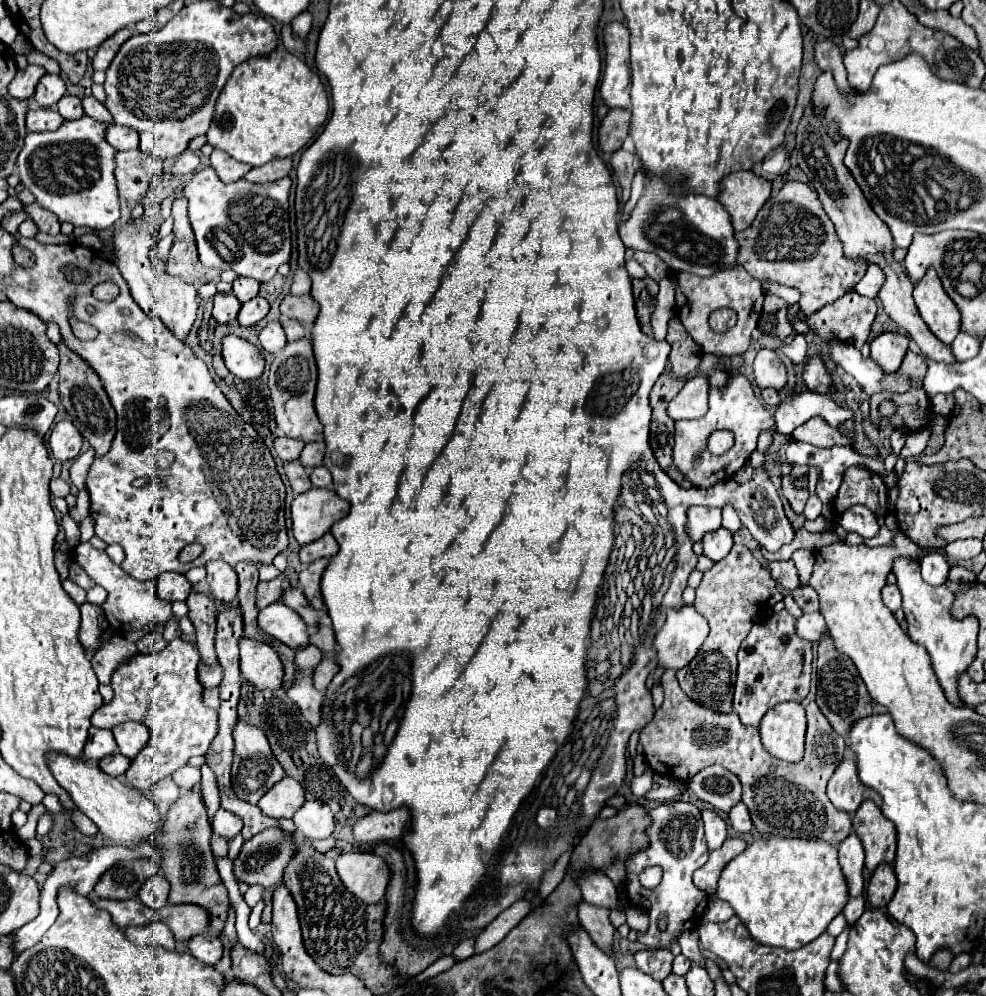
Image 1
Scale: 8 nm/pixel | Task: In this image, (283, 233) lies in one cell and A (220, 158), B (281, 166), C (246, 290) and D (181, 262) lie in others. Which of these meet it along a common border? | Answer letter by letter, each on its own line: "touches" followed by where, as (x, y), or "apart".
A: touches (220, 178)
B: touches (264, 182)
C: touches (249, 277)
D: touches (194, 238)

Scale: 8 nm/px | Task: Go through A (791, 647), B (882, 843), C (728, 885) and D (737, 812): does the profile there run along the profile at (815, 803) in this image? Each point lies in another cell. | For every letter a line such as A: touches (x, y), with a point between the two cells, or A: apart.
A: touches (740, 719)
B: touches (851, 823)
C: touches (801, 838)
D: touches (749, 813)

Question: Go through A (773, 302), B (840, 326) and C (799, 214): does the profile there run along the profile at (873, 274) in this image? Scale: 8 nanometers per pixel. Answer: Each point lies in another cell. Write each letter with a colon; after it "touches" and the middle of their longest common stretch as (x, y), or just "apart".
A: apart
B: touches (862, 296)
C: touches (860, 279)

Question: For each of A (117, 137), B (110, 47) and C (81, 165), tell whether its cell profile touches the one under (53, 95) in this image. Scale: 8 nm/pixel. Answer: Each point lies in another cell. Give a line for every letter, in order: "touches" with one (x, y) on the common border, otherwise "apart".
A: apart
B: apart
C: apart

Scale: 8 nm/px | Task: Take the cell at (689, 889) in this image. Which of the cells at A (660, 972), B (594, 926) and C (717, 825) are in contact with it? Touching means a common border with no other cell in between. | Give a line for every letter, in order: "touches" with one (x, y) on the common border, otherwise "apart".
A: touches (657, 948)
B: apart
C: touches (703, 831)

